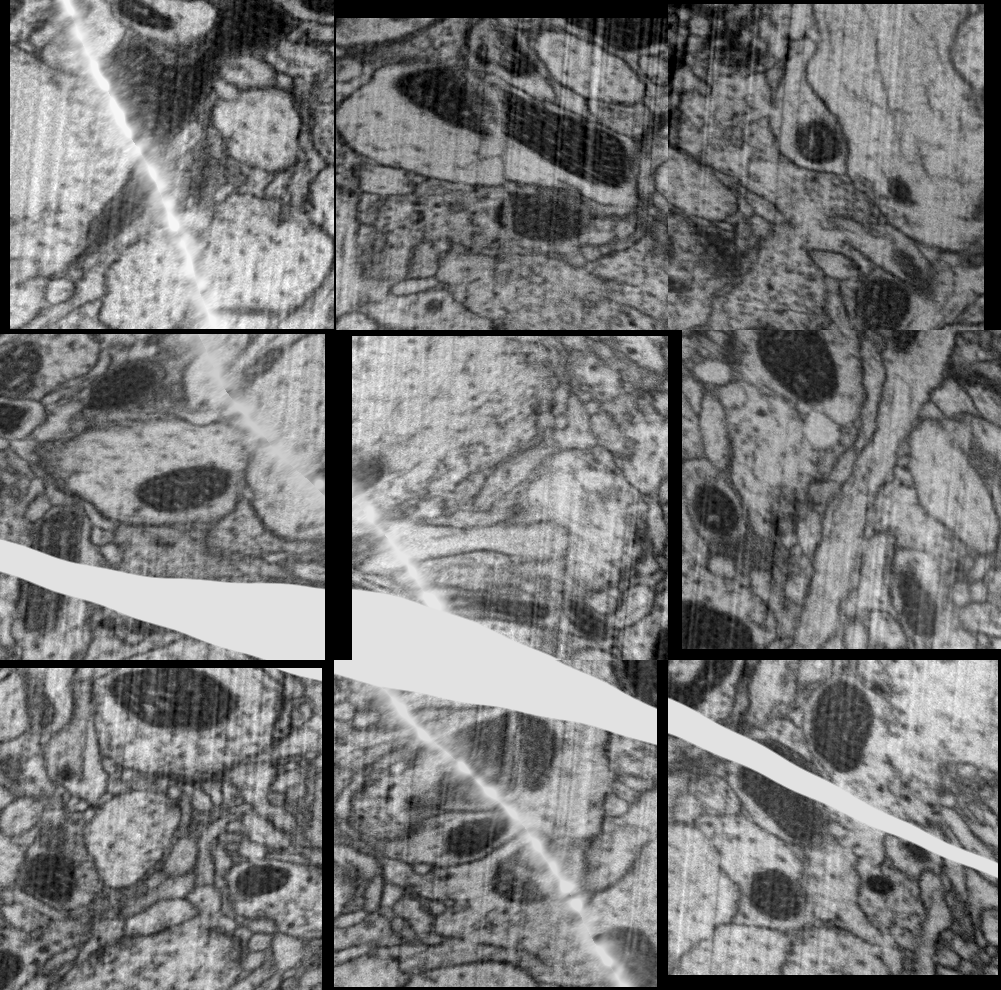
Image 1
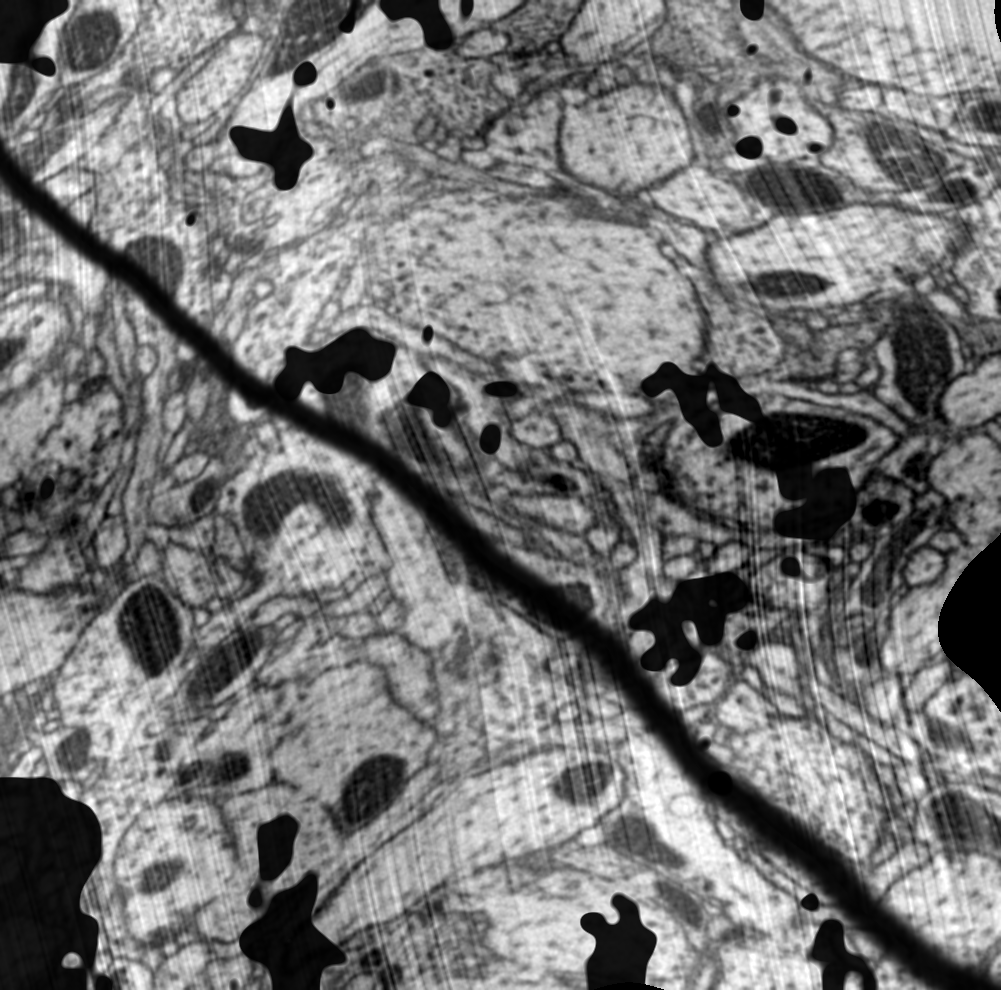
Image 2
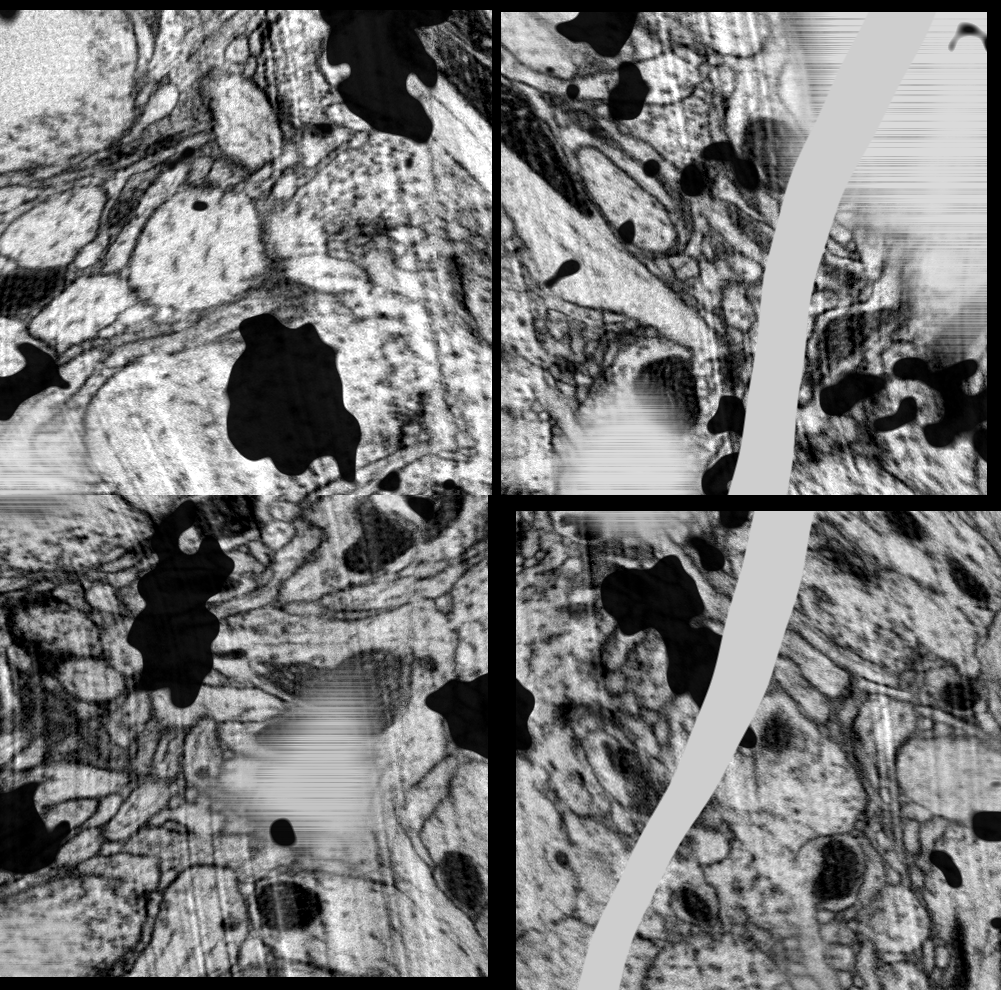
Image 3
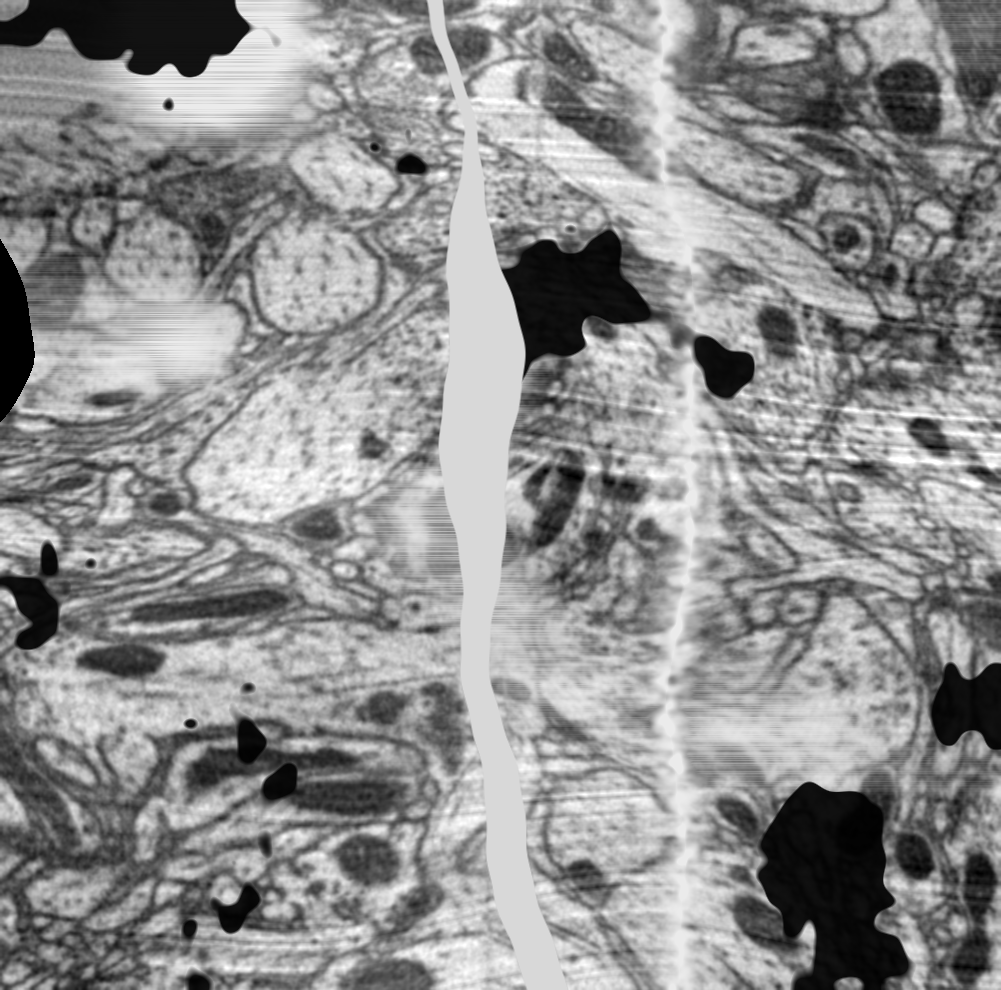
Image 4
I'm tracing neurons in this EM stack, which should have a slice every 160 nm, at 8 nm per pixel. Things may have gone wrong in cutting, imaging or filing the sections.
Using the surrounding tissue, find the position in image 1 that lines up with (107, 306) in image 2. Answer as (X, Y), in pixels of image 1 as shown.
(868, 412)

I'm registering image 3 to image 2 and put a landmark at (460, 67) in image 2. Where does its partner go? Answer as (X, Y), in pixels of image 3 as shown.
(357, 138)

